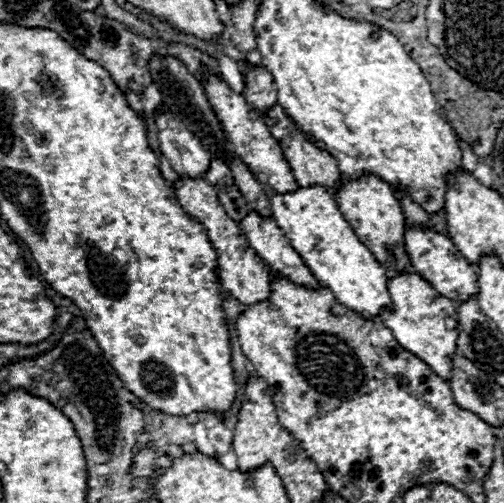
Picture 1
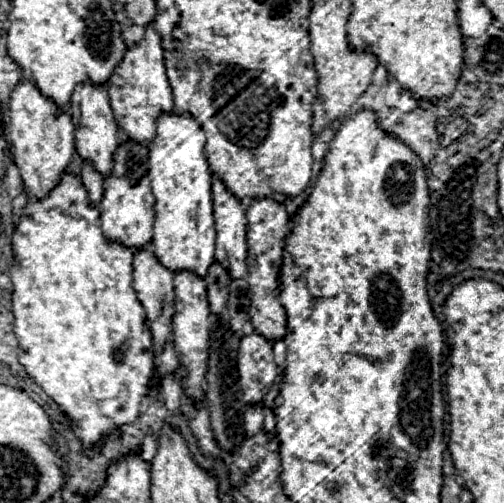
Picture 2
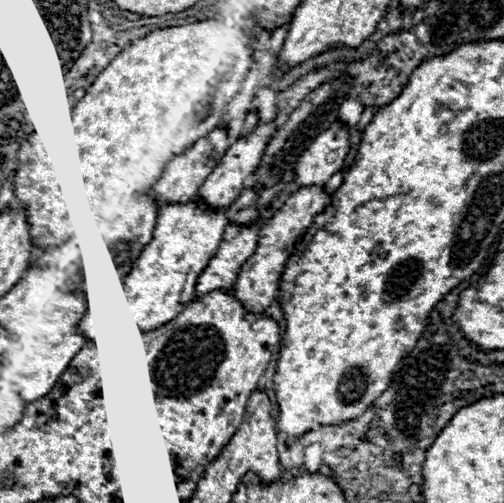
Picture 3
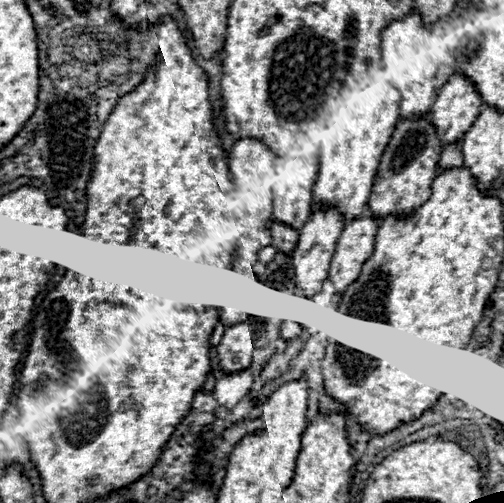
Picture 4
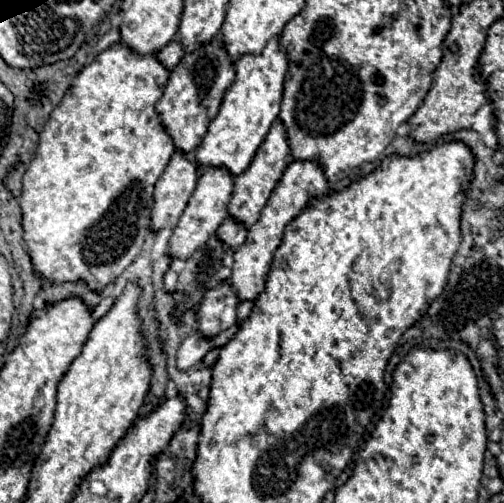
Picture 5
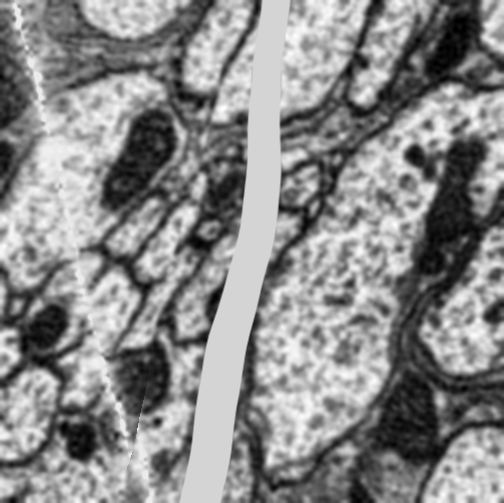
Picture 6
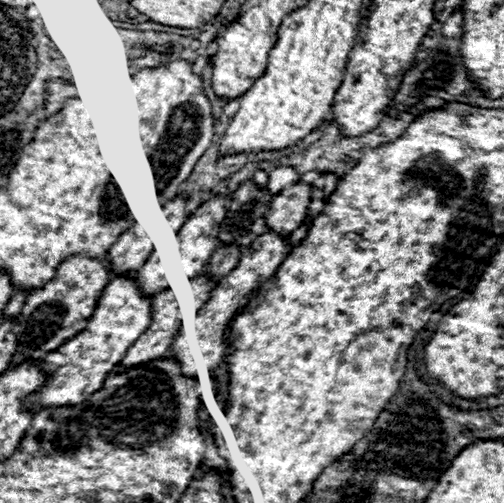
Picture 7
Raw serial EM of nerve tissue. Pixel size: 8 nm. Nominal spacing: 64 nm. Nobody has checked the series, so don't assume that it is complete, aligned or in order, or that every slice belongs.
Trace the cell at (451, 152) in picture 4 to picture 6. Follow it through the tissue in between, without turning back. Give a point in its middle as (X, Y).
(17, 305)

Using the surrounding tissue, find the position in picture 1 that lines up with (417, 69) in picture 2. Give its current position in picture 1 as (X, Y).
(205, 494)

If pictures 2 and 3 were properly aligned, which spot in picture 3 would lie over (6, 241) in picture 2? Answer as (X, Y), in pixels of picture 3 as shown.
(20, 143)

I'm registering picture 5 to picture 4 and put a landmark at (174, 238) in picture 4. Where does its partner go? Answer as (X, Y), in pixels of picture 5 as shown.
(319, 299)

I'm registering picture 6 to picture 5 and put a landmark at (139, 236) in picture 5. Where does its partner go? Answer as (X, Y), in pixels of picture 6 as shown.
(169, 166)

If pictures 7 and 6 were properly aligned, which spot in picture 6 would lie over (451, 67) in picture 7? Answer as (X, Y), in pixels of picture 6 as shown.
(456, 51)

